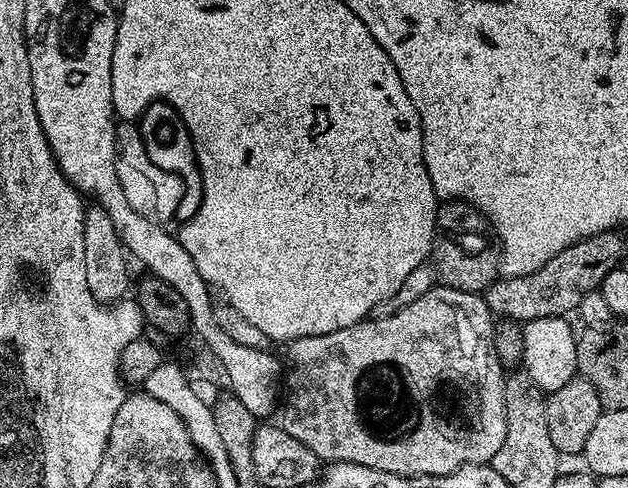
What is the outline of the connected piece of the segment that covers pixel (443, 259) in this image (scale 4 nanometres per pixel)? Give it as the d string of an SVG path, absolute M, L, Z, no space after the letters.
M445 201L438 206L431 263L435 268L436 278L444 286L460 291L484 292L485 288L498 278L498 240L489 220L473 204Z

